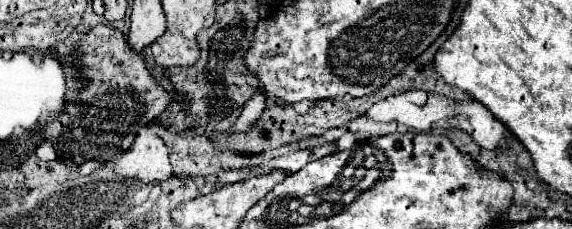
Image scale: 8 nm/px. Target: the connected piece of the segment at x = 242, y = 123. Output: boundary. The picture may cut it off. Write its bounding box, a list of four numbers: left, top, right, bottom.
[231,90,267,132]

